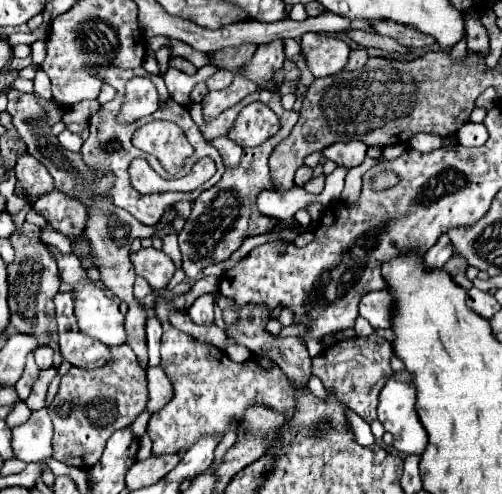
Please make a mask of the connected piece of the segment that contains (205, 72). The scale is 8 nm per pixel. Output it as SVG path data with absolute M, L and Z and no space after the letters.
M170 66L166 72L164 72L164 82L166 82L166 88L168 92L172 94L172 98L176 102L180 102L182 106L188 106L188 100L190 100L190 92L192 88L198 84L198 82L204 82L208 76L212 76L216 72L214 66L202 66L196 70L196 74L186 74L174 66Z

